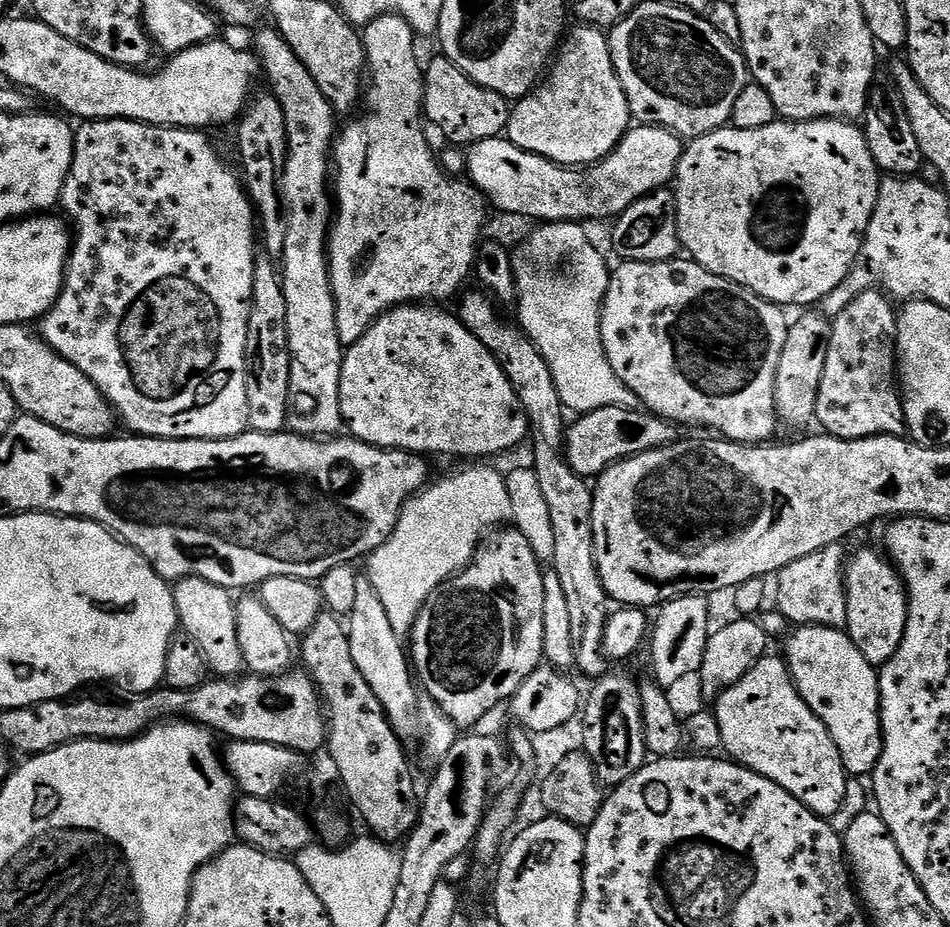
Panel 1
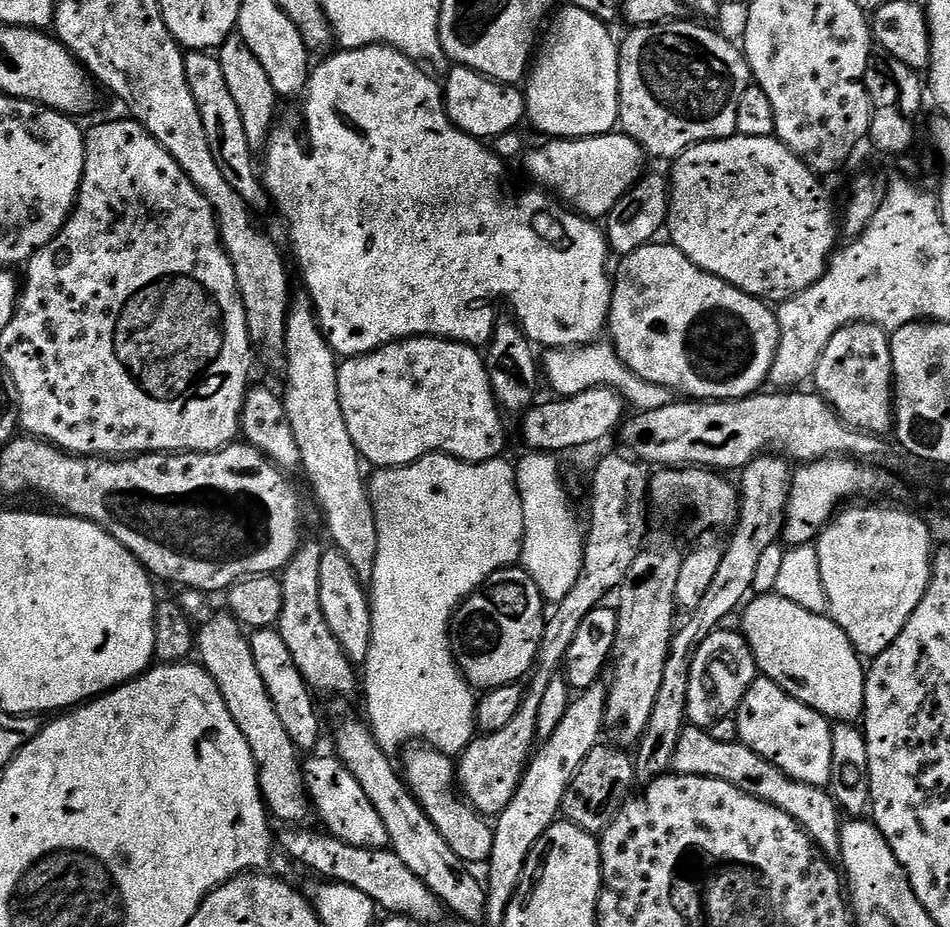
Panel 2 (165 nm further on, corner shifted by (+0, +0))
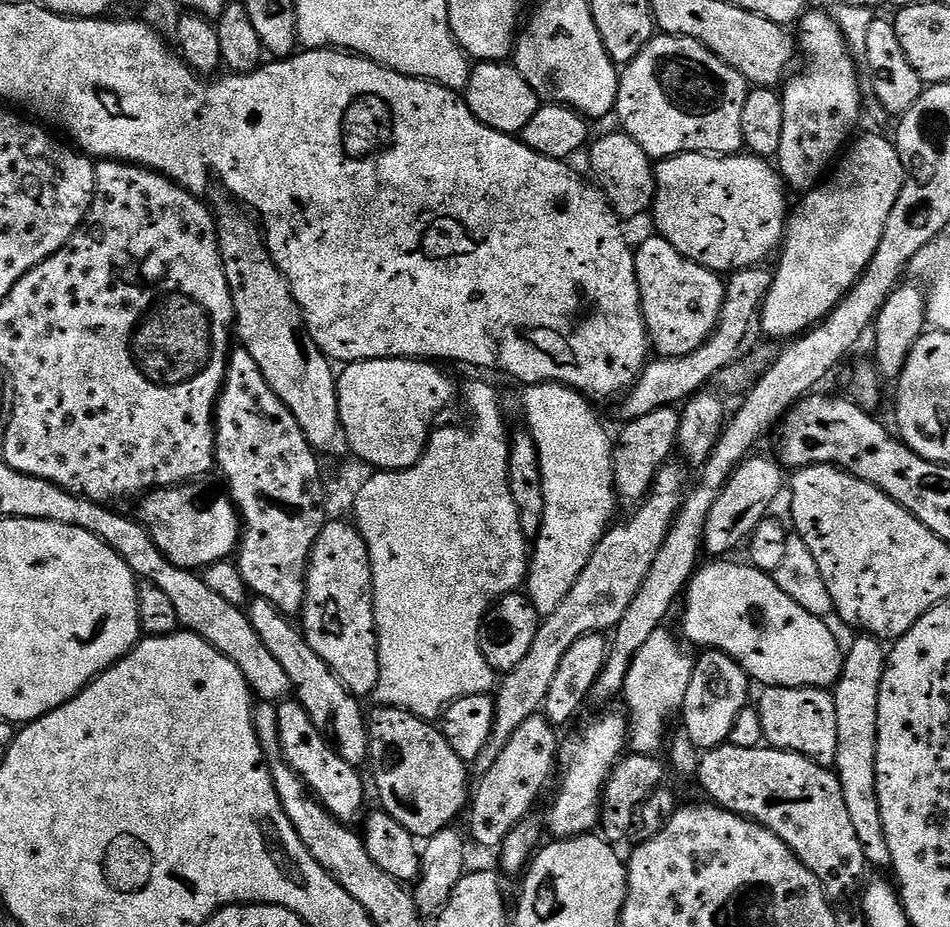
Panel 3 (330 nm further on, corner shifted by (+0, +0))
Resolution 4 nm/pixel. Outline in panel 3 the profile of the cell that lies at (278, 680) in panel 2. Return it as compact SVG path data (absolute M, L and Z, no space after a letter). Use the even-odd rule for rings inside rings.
M296 699L279 701L276 704L276 713L280 755L284 761L304 779L312 795L328 813L337 816L339 820L352 822L360 811L365 811L364 784L356 773L359 772L357 765L346 762L333 750L327 738L318 734L314 722L310 722L310 714L306 714L306 710Z

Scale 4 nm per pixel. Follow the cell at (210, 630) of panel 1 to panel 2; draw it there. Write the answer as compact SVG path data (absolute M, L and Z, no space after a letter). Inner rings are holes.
M221 610L217 616L209 615L199 625L195 651L198 656L200 652L199 663L212 675L214 682L218 682L218 690L222 690L222 698L226 701L226 710L230 710L234 726L242 730L242 738L246 738L246 746L250 746L264 807L275 819L277 816L284 826L307 825L308 819L313 819L314 809L304 785L302 752L290 734L286 734L274 710L274 702L270 702L270 694L266 694L266 685L258 675L258 666L254 662L245 629L227 611Z

